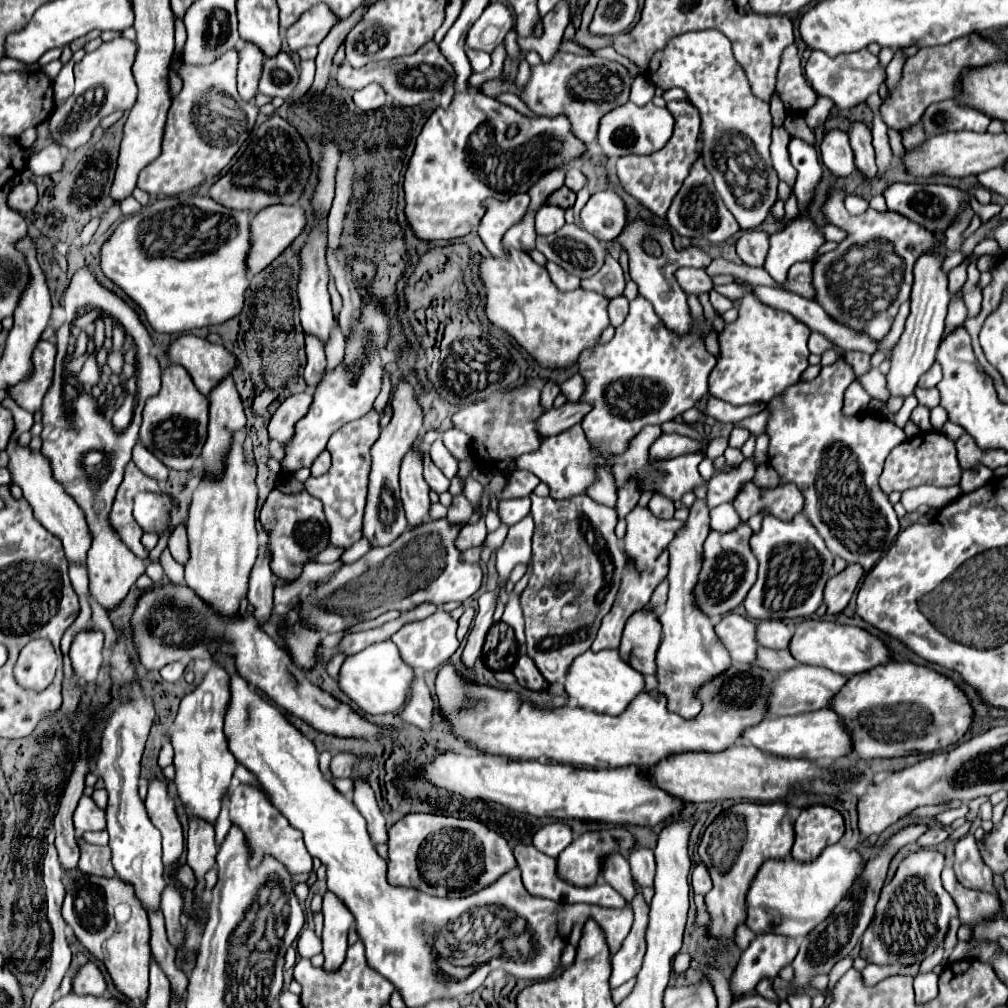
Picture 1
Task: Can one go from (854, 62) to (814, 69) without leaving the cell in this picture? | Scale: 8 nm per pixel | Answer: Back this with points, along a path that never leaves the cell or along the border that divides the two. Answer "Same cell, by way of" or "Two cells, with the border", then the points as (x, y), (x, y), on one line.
Same cell, by way of (832, 67)

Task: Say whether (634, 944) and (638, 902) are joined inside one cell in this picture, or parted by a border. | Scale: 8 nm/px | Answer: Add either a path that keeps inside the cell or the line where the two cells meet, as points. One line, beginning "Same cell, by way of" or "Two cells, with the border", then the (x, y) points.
Same cell, by way of (635, 941)

